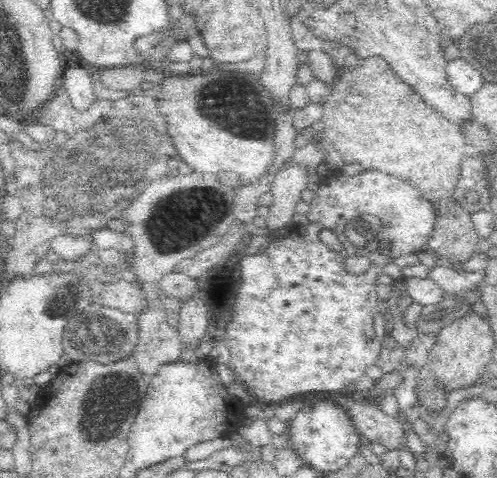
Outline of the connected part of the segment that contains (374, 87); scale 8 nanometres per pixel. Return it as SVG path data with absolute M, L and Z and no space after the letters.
M372 56L372 58L368 57L364 60L366 64L364 66L360 66L360 68L344 68L344 70L340 70L338 72L338 80L334 82L334 88L330 90L330 108L334 110L334 114L332 114L332 122L326 130L324 130L324 136L332 142L332 146L334 146L334 152L338 152L340 154L340 158L335 158L335 160L342 160L342 164L361 164L366 171L378 171L384 174L392 174L392 176L396 176L396 178L404 178L404 180L410 180L426 198L428 201L432 202L436 205L436 210L441 214L440 220L433 232L433 237L430 238L426 247L433 249L438 255L443 258L442 262L447 263L449 261L465 263L469 258L471 258L472 254L474 254L476 250L476 243L480 240L478 235L476 234L476 229L474 224L470 222L470 214L468 212L464 212L462 208L456 203L456 201L452 201L452 190L456 188L456 182L458 182L458 178L460 178L460 166L462 166L462 158L464 158L464 138L462 138L462 134L460 134L460 130L456 128L456 126L452 126L452 124L448 124L440 114L436 114L436 110L432 110L432 108L428 108L416 94L414 94L414 90L410 88L410 86L406 86L396 74L394 74L394 70L382 60L382 58L376 58L376 56Z

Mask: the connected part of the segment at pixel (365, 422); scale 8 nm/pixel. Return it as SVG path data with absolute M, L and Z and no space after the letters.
M338 393L341 402L347 406L357 430L364 441L381 444L386 450L410 451L406 445L406 435L402 422L398 418L387 415L374 403L359 401L351 397L351 393Z

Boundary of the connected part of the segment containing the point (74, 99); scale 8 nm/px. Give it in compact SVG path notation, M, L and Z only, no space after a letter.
M83 67L67 68L64 72L63 88L77 112L86 112L96 101L96 86Z

